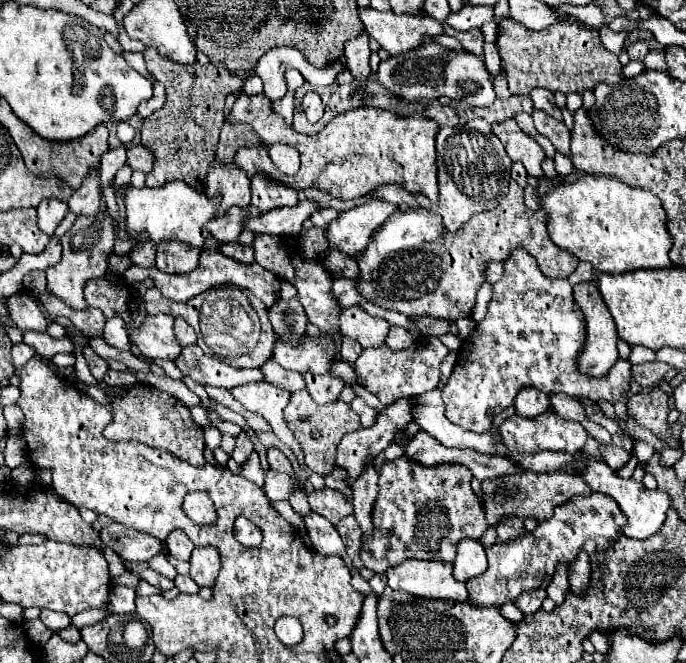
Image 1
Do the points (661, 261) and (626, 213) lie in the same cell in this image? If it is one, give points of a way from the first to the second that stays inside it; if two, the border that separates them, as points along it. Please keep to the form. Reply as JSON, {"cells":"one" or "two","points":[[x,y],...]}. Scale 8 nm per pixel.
{"cells":"one","points":[[660,256]]}

